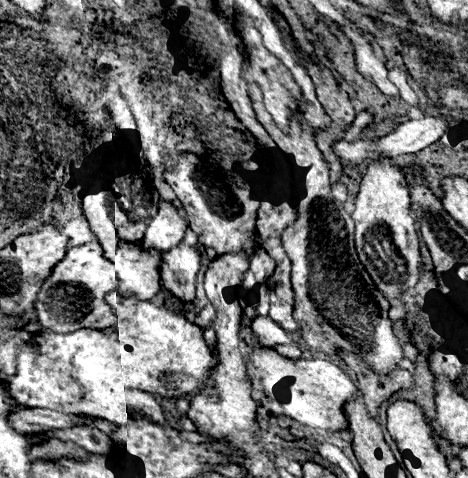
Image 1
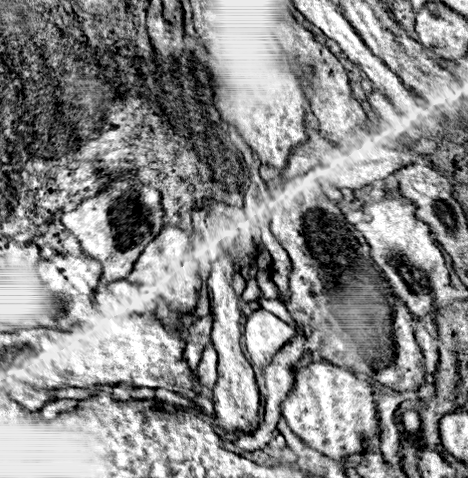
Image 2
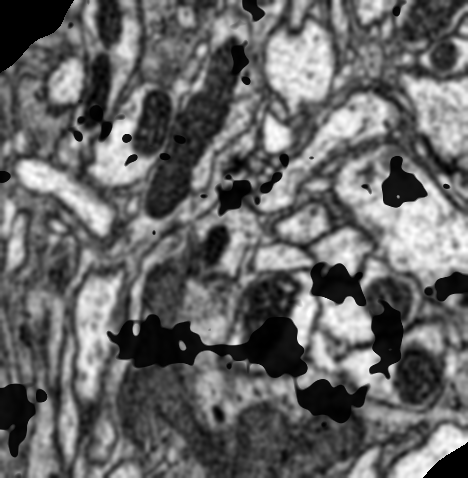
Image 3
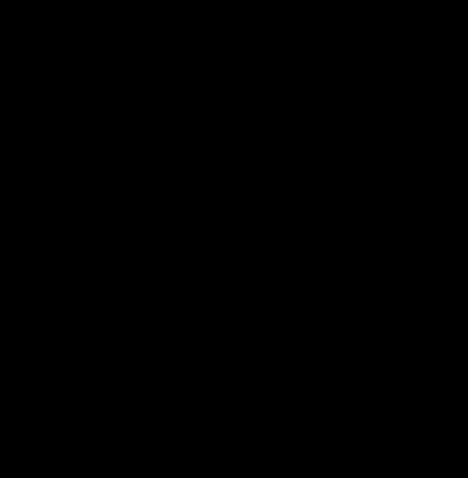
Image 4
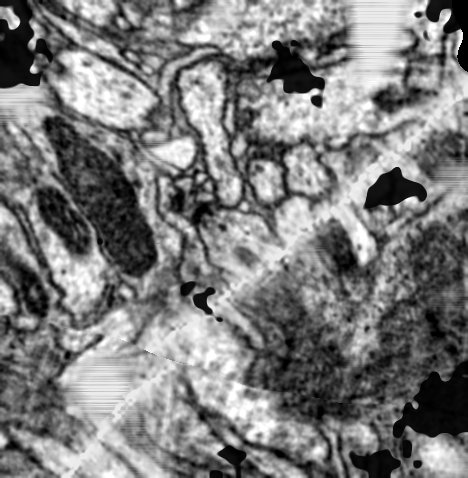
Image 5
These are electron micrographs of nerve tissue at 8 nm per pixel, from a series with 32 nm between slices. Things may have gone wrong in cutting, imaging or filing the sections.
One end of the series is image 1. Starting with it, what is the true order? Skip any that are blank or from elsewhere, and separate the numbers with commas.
1, 3, 5, 2

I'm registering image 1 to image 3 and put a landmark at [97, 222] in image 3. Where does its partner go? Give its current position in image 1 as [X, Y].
[347, 149]

